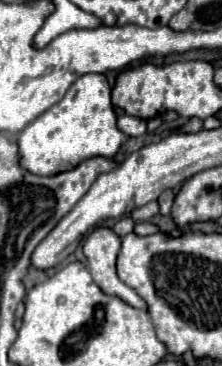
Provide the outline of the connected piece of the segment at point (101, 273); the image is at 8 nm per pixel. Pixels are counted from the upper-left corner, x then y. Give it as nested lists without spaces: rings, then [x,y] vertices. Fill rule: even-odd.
[[[100,226],[94,232],[90,232],[82,246],[82,252],[88,260],[88,270],[96,280],[96,284],[106,294],[118,296],[134,308],[146,308],[146,302],[116,274],[118,250],[120,250],[120,236],[116,236],[114,230],[106,226]]]

